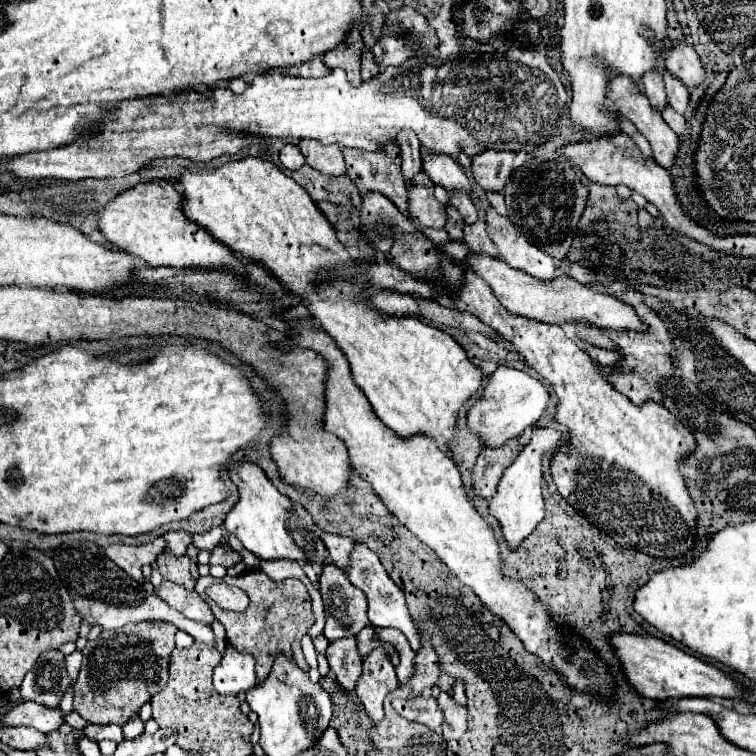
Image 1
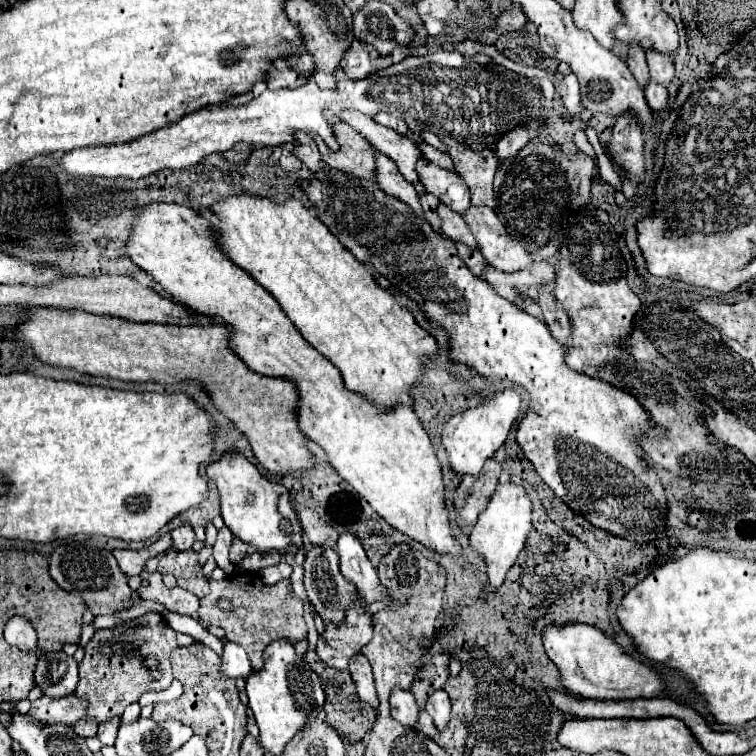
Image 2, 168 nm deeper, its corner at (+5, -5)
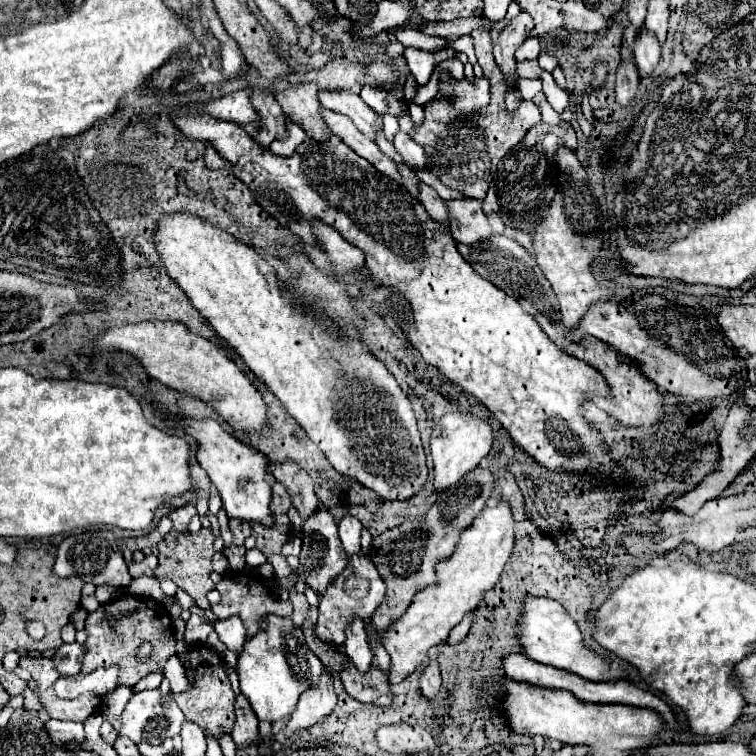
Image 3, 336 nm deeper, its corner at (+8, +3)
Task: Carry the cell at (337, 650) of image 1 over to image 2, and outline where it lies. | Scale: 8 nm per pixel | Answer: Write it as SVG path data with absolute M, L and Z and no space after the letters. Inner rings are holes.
M355 592L353 604L345 610L345 618L335 624L327 622L317 642L319 658L337 670L347 670L349 658L373 638L373 616L367 612L367 604L359 592Z

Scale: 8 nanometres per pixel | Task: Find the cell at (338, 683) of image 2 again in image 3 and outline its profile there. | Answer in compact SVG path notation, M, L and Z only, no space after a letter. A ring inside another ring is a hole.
M310 608L308 610L308 616L306 616L304 624L302 624L302 632L304 632L304 638L306 638L306 646L320 658L320 662L326 668L326 674L330 674L332 678L340 678L340 672L344 670L344 664L348 662L348 658L344 654L340 654L336 648L324 646L316 638L316 634L314 634L316 618L318 618L318 608Z

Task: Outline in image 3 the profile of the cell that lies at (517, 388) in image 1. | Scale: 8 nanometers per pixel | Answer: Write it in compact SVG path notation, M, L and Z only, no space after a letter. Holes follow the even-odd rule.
M448 412L438 426L432 430L430 438L430 452L434 462L434 484L436 488L444 490L452 484L456 484L462 476L466 476L472 468L480 464L480 460L490 452L492 448L492 428L486 420L478 416L462 416L460 412Z

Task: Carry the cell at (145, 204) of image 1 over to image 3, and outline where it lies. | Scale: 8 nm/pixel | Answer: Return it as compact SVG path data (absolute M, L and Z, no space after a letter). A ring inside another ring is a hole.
M162 214L152 232L152 242L168 276L178 282L192 306L214 326L218 336L240 354L258 380L284 404L288 414L306 430L308 438L326 454L336 472L354 478L374 490L382 500L390 502L410 500L424 486L428 466L414 410L396 378L370 350L362 348L356 340L340 340L328 320L302 314L302 310L294 306L294 298L278 288L274 268L256 248L238 242L234 236L218 230L218 226L196 214Z

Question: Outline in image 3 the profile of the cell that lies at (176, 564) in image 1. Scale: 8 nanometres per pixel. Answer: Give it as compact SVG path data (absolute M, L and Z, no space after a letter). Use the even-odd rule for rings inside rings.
M170 530L170 534L166 534L166 538L162 538L162 542L158 542L158 568L156 568L156 578L160 576L168 576L176 582L178 588L182 588L184 592L188 592L192 596L192 600L200 606L200 608L210 608L210 602L206 600L206 594L214 588L214 582L210 580L210 572L212 572L212 542L214 536L210 530L198 530L198 532L176 532Z

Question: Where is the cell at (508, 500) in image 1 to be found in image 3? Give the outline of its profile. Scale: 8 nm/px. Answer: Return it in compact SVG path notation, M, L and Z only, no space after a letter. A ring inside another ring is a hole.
M500 500L496 504L490 502L474 518L468 530L460 534L460 542L454 554L436 566L438 572L436 586L428 586L426 590L420 590L414 596L406 614L398 618L394 626L390 626L390 630L386 630L384 634L384 646L392 658L392 666L388 670L390 684L402 682L408 674L418 670L422 662L428 658L428 654L432 652L432 648L446 642L450 630L458 622L462 622L462 618L468 612L476 610L482 604L484 594L494 588L494 584L502 574L504 564L512 556L514 526L516 522L510 504Z

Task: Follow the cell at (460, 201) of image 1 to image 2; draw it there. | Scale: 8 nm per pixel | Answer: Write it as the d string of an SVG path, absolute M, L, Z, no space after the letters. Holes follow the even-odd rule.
M425 158L417 160L415 170L419 182L425 186L425 192L435 194L443 204L447 204L451 210L459 214L461 210L469 208L469 188L453 172L443 170L437 164L427 162Z

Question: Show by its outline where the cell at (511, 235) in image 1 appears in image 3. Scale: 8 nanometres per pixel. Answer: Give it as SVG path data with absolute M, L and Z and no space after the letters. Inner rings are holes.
M474 198L448 200L448 212L450 212L450 232L456 242L470 246L496 234L490 228L488 216L482 212L480 200Z

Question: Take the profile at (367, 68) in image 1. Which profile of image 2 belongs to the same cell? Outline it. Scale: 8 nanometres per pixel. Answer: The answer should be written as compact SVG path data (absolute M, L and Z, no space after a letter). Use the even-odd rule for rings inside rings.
M353 40L341 58L341 68L353 80L365 78L367 74L377 72L389 64L393 64L391 56L381 56L373 46L363 44L359 40Z

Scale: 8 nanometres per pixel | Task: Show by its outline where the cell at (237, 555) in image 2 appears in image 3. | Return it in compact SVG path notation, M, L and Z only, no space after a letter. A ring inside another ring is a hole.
M230 520L230 530L232 530L232 544L234 546L242 546L244 540L250 536L252 528L248 522L242 522L242 520Z

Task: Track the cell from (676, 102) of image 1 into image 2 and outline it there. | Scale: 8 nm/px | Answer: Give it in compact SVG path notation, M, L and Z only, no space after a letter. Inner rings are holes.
M649 50L646 52L646 61L649 64L651 80L657 80L663 86L669 86L669 82L675 76L675 68L673 68L671 56L669 54L659 54L657 50Z

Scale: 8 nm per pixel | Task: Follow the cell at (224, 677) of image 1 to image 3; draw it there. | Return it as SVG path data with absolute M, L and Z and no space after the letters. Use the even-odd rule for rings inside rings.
M230 616L226 620L216 620L214 630L218 632L220 640L232 650L234 654L242 652L242 646L246 642L246 630L242 628L242 622L238 616Z

